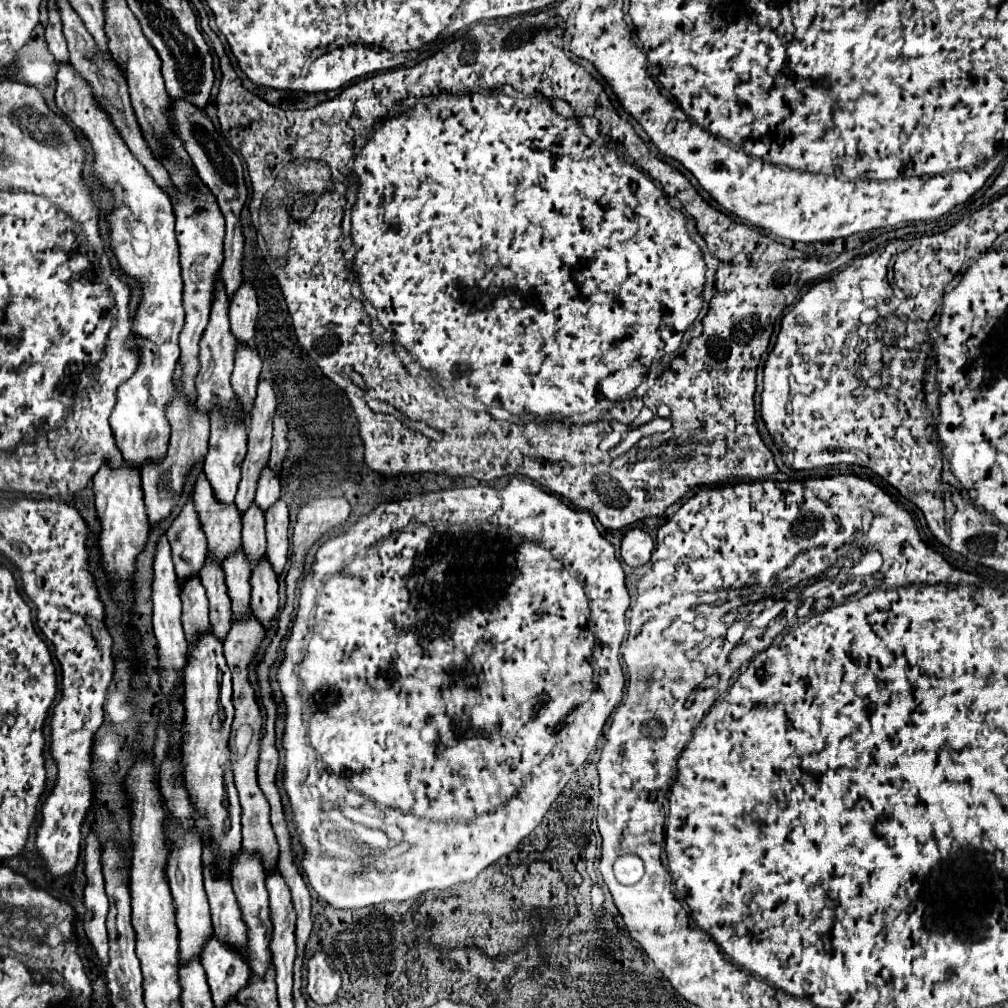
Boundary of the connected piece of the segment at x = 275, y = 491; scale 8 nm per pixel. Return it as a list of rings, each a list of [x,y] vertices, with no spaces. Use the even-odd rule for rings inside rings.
[[[266,466],[262,472],[262,478],[258,482],[258,492],[256,492],[256,506],[266,512],[276,500],[280,498],[280,480],[274,476],[274,472]]]

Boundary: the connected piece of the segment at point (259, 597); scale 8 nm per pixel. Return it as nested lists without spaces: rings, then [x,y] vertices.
[[[266,558],[256,566],[256,570],[252,570],[250,584],[252,584],[252,602],[250,602],[252,612],[256,620],[262,622],[264,630],[270,630],[272,620],[278,614],[280,598],[278,598],[276,574]]]

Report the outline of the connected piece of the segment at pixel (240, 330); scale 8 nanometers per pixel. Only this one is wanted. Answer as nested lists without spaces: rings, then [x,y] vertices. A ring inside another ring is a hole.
[[[244,282],[230,302],[230,328],[238,344],[250,344],[258,320],[258,302],[252,284]]]

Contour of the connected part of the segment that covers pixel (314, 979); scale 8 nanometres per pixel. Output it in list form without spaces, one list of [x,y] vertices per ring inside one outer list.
[[[318,952],[308,962],[308,994],[320,1006],[330,1006],[336,1002],[342,978],[340,972],[334,970],[332,960]]]

